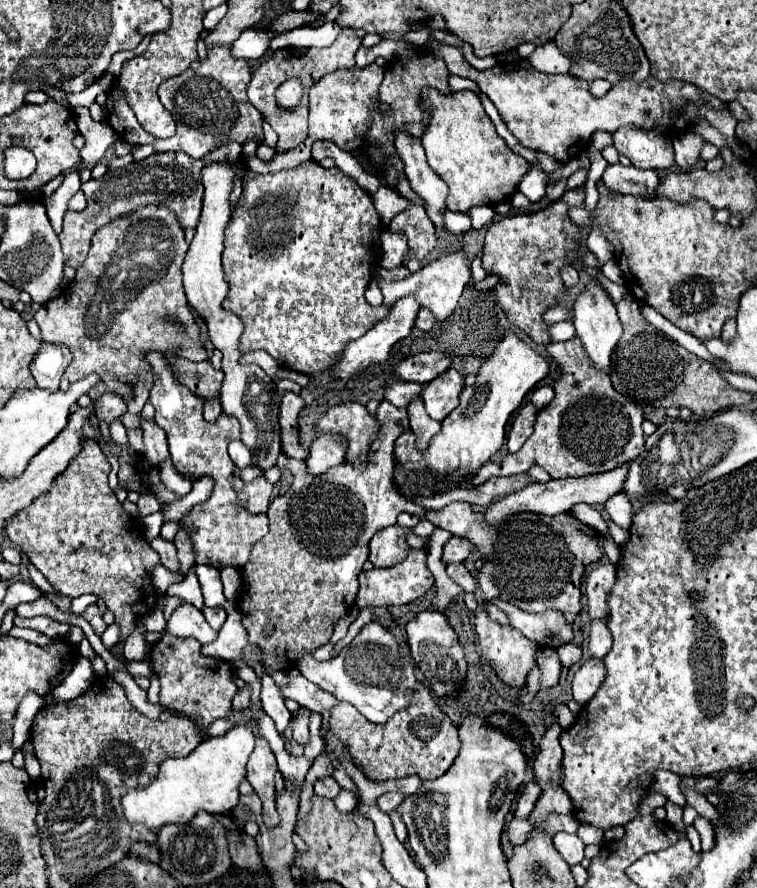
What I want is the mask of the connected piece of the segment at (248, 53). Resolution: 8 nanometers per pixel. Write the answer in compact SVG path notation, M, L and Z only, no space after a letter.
M248 28L232 44L232 56L246 58L246 60L258 60L268 52L268 46L276 36L278 36L276 32L268 32L266 28Z

